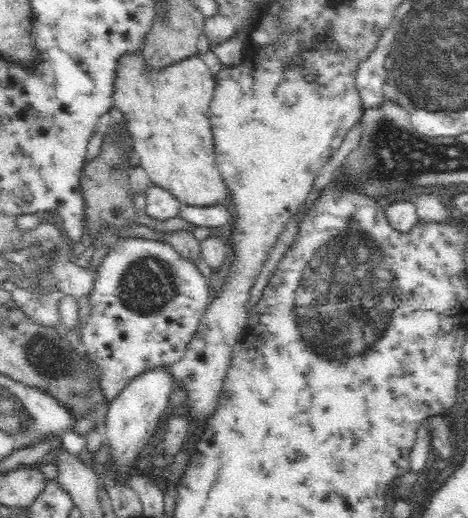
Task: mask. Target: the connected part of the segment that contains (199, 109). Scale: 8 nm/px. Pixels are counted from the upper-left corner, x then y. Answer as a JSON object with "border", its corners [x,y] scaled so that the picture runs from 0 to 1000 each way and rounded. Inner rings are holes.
{"border":[[[308,91],[271,93],[250,108],[241,131],[239,208],[263,220],[263,245],[280,266],[295,315],[323,349],[357,365],[387,394],[444,398],[470,396],[487,367],[457,313],[453,251],[447,243],[442,201],[455,181],[457,147],[442,124],[423,108],[402,108],[365,124],[327,125],[308,106]]]}

